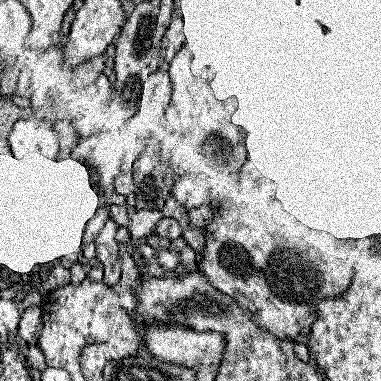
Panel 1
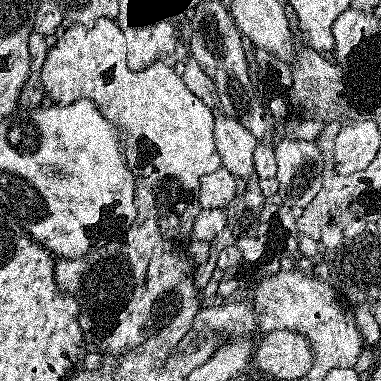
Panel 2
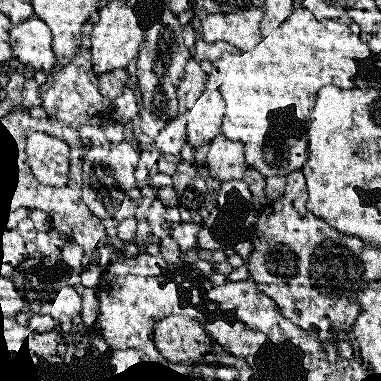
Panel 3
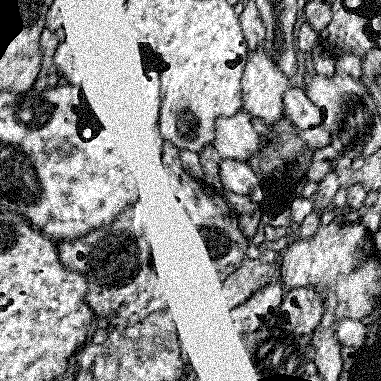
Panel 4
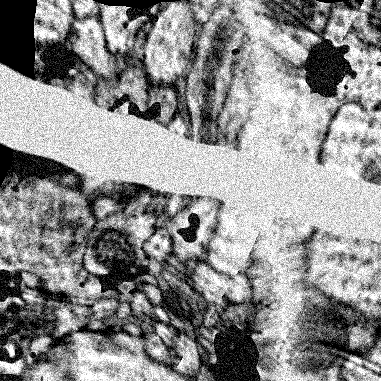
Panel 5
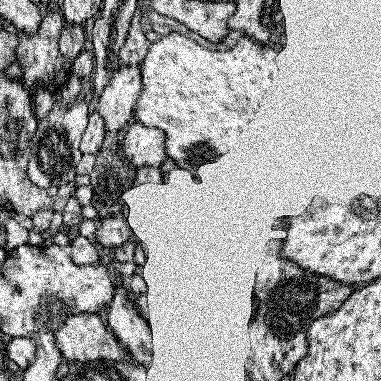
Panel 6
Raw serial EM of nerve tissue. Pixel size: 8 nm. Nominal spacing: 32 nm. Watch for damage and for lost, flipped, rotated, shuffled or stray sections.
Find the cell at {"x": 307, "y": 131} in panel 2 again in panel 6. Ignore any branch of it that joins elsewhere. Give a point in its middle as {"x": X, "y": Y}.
{"x": 43, "y": 103}

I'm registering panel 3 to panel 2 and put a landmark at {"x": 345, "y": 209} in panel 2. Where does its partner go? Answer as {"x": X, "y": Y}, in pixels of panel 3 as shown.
{"x": 55, "y": 225}

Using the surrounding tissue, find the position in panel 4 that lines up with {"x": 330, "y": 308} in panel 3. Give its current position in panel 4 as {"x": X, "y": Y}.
{"x": 118, "y": 297}

